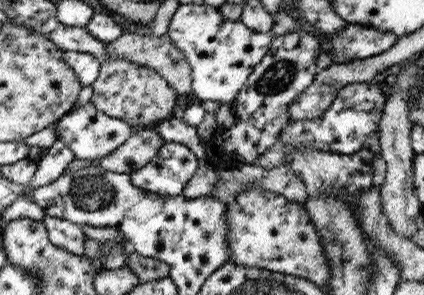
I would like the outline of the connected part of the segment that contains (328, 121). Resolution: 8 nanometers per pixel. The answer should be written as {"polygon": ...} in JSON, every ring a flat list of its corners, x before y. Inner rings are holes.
{"polygon":[[348,83,335,96,332,104,324,111,321,118,307,122,289,122,281,132,276,142,305,143,305,141,322,141,337,154,349,155,365,146,374,155,380,155,378,146,378,126,384,108,386,97,381,88,372,83]]}

